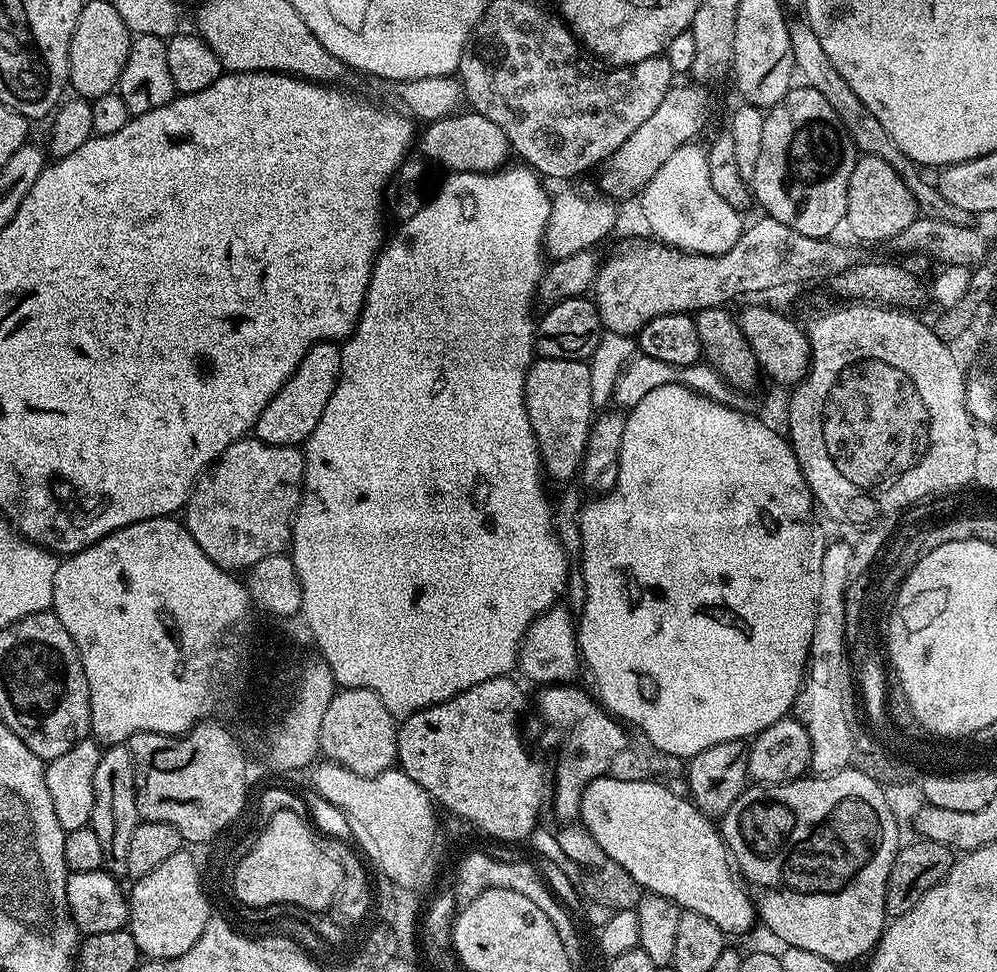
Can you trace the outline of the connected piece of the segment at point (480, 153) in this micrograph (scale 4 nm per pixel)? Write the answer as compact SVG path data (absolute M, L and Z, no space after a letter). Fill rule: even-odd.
M460 110L443 120L425 123L421 128L424 129L418 132L419 155L432 164L445 164L449 173L495 172L509 163L510 145L506 134L502 134L490 118L477 112Z

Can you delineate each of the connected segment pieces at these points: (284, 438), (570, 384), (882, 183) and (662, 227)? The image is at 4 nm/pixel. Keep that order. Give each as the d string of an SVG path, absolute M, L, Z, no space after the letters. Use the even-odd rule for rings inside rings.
M325 342L316 344L298 362L294 374L270 398L270 402L262 410L254 429L255 439L261 440L264 444L274 446L303 445L308 435L318 426L318 418L322 418L322 410L326 410L326 402L330 402L330 394L334 394L334 386L340 377L342 366L341 345L336 342Z
M536 358L528 368L524 383L524 405L536 435L543 471L563 482L571 481L584 463L588 431L594 419L588 367L584 360Z
M861 155L850 174L850 186L846 190L844 224L852 231L851 239L856 242L865 240L868 244L876 244L879 240L895 241L899 232L918 219L916 196L913 188L906 186L889 163L882 158Z
M696 142L683 144L681 148L674 150L674 154L670 154L670 158L666 158L666 162L662 162L658 174L654 174L639 193L640 212L659 243L667 244L669 248L678 248L681 252L695 252L697 256L717 256L726 254L726 250L730 250L734 242L738 242L738 238L744 233L746 220L740 217L743 215L734 206L730 206L730 202L725 202L714 191L714 186L710 186L708 153L698 145Z

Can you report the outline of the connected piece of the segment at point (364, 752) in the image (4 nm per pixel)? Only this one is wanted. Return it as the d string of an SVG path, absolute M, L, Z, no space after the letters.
M368 688L339 689L322 718L319 731L321 755L363 777L374 777L395 765L398 732L395 717L373 691Z

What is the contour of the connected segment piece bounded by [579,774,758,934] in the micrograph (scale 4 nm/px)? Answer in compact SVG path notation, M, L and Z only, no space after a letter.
M605 774L597 777L596 780L590 781L586 786L585 792L582 794L581 808L579 819L587 828L589 834L598 842L598 846L605 851L609 861L616 861L618 866L622 866L622 870L626 870L630 877L638 884L644 892L653 892L662 898L670 898L675 904L685 912L697 912L706 918L710 918L710 922L714 922L714 926L718 926L724 933L732 934L732 932L748 932L752 928L752 923L757 923L756 906L752 902L752 897L746 891L745 885L738 879L737 873L734 871L733 861L730 859L728 845L725 844L724 838L719 827L714 825L713 817L707 816L705 812L700 812L691 799L685 798L681 793L672 791L667 783L660 784L655 779L642 781L620 781L616 780L611 774Z

